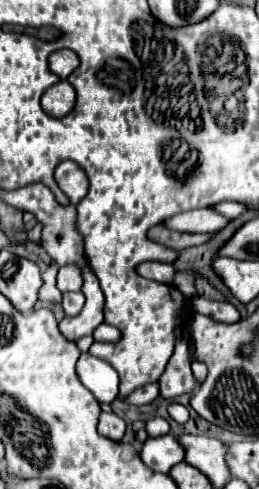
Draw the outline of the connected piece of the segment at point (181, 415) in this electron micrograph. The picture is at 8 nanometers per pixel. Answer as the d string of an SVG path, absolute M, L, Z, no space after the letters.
M175 402L168 406L168 413L170 417L179 424L185 424L190 417L188 409Z

